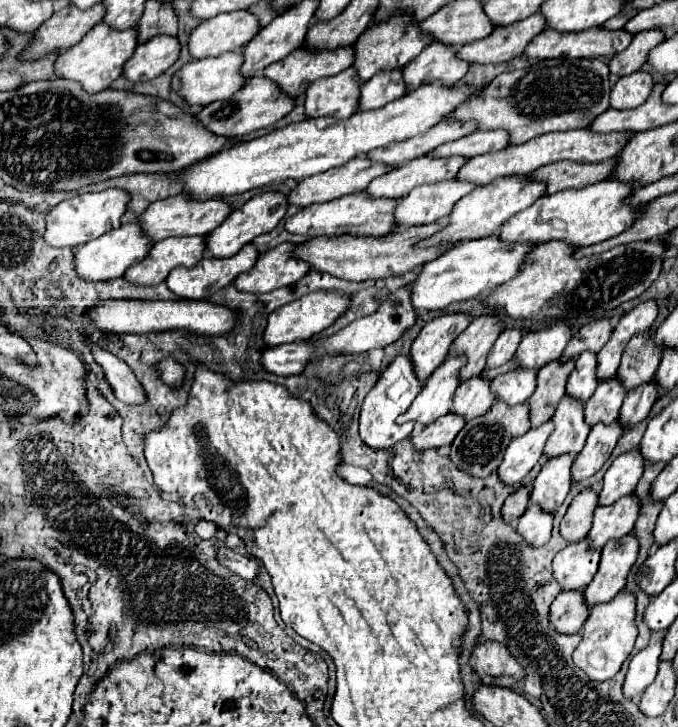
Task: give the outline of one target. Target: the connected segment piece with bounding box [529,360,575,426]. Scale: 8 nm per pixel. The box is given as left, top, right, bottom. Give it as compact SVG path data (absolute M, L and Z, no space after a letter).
M553 360L537 372L537 388L529 398L531 426L539 426L553 416L559 400L565 394L565 382L573 368L575 368L575 360L567 360L567 362Z

